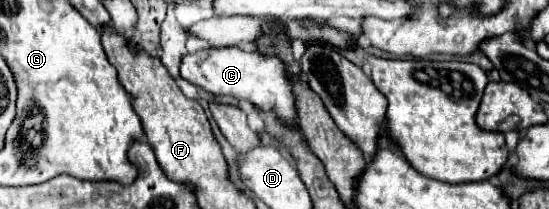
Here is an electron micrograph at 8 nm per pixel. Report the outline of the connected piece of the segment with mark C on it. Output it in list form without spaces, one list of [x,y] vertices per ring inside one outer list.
[[[238,46],[228,48],[204,48],[194,54],[186,54],[180,64],[180,76],[190,84],[202,88],[210,96],[230,96],[236,100],[246,100],[254,108],[264,112],[274,112],[276,120],[288,128],[300,128],[298,108],[294,94],[294,80],[288,66],[280,56],[262,54],[258,48],[246,52]]]

